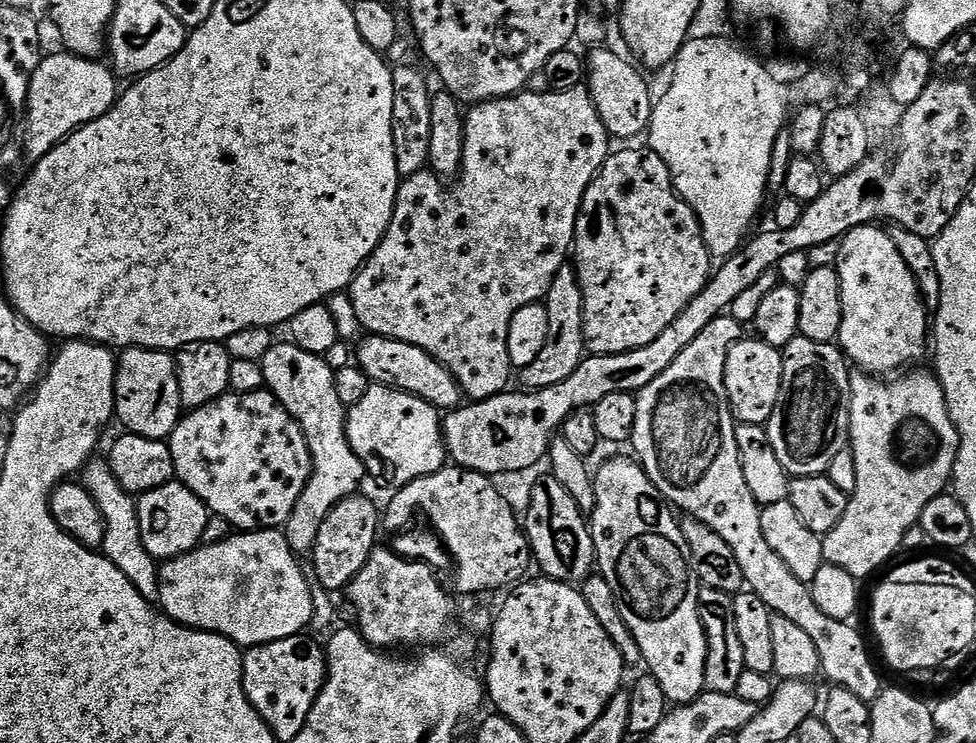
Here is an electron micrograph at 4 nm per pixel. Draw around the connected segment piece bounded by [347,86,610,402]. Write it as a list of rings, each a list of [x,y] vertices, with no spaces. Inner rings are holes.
[[[581,86],[574,90],[554,92],[532,92],[525,90],[515,96],[507,96],[501,100],[487,100],[484,104],[473,104],[467,109],[464,118],[464,157],[458,179],[449,186],[431,170],[423,170],[413,176],[401,179],[400,189],[394,202],[394,214],[390,218],[390,226],[386,234],[378,242],[374,254],[356,271],[350,287],[348,297],[354,302],[354,314],[358,314],[361,329],[367,330],[374,336],[398,338],[402,342],[410,342],[426,354],[430,354],[458,382],[461,393],[469,401],[475,402],[496,396],[509,387],[508,379],[513,379],[514,369],[510,362],[508,349],[508,335],[510,334],[510,318],[522,310],[522,306],[543,301],[550,290],[550,282],[554,282],[554,274],[565,267],[567,258],[574,248],[576,238],[576,219],[584,201],[584,195],[592,179],[600,172],[600,167],[610,155],[610,137],[604,128],[602,118],[598,118],[598,110],[592,101],[592,95],[587,87]]]

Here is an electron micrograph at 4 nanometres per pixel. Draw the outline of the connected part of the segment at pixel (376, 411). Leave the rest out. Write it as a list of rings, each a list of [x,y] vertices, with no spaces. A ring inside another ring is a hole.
[[[372,384],[366,390],[362,402],[347,409],[348,441],[364,464],[364,471],[380,484],[389,484],[389,489],[405,488],[423,476],[429,476],[445,467],[446,449],[444,447],[444,430],[441,413],[432,404],[422,398],[400,392],[396,388],[387,388],[381,384]]]

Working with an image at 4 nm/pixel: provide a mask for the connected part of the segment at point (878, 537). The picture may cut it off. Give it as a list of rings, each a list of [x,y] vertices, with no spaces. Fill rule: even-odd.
[[[859,370],[851,373],[848,435],[854,466],[858,469],[858,486],[854,486],[849,495],[842,522],[838,522],[838,526],[823,537],[823,541],[825,561],[841,567],[855,578],[878,571],[899,550],[908,531],[919,525],[922,510],[926,510],[926,505],[934,502],[934,498],[945,495],[952,479],[954,462],[960,449],[958,430],[950,418],[940,381],[931,371],[916,371],[920,370],[908,370],[888,379]]]

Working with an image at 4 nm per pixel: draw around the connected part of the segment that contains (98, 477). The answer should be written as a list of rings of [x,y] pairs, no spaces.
[[[93,458],[84,465],[82,483],[85,490],[94,498],[94,502],[98,502],[98,508],[102,510],[102,516],[106,522],[103,555],[107,556],[110,562],[114,562],[114,566],[118,566],[118,570],[122,570],[122,574],[126,574],[126,578],[130,578],[130,582],[136,587],[138,594],[142,594],[142,598],[153,602],[159,601],[160,569],[157,560],[152,557],[150,550],[146,550],[146,546],[142,542],[142,530],[138,526],[138,510],[136,509],[137,497],[133,493],[127,492],[118,482],[118,478],[114,478],[114,470],[110,470],[107,459],[104,458]]]

